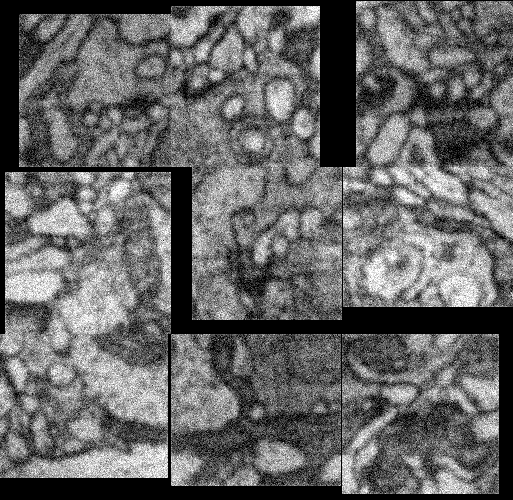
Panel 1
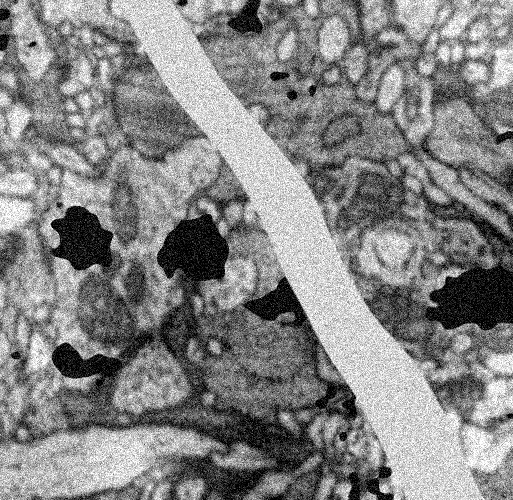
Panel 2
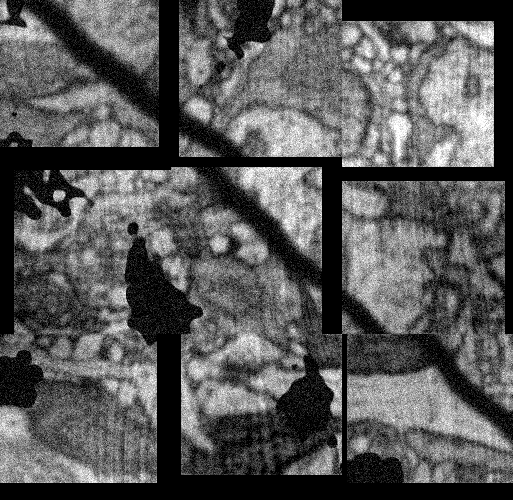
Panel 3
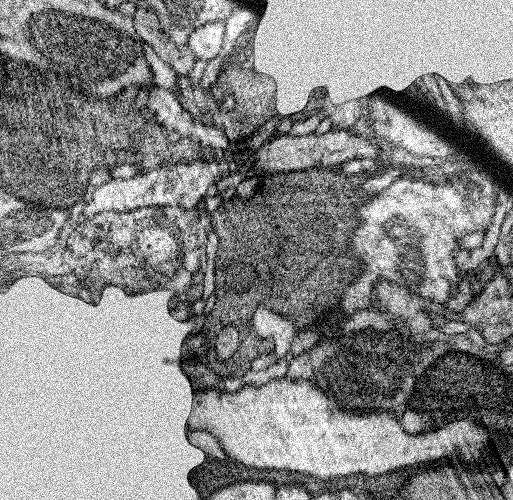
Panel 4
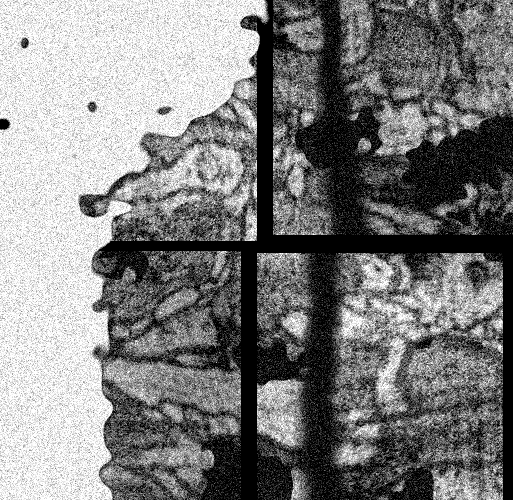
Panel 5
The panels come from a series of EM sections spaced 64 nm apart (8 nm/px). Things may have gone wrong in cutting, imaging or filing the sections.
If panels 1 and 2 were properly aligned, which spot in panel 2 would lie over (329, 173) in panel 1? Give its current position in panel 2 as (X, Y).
(322, 130)

